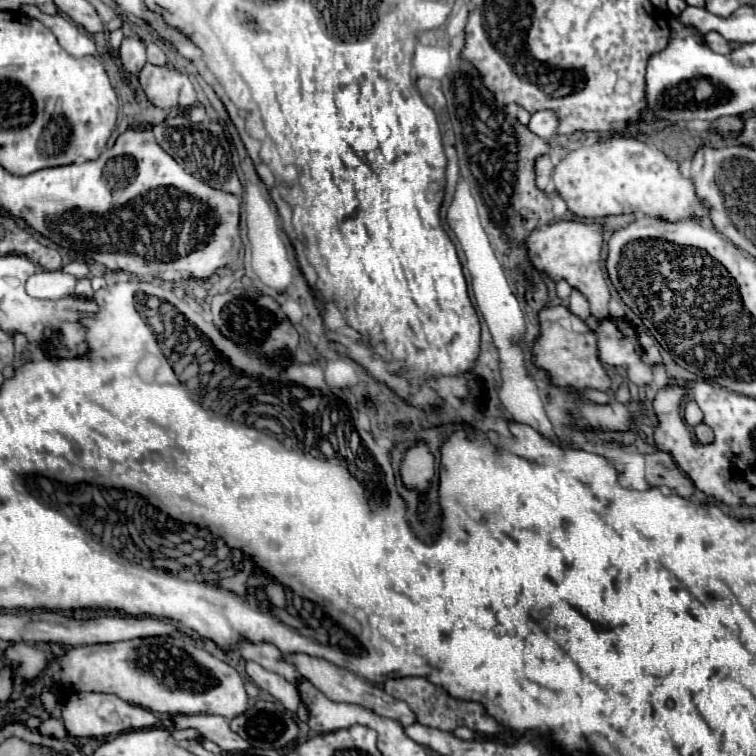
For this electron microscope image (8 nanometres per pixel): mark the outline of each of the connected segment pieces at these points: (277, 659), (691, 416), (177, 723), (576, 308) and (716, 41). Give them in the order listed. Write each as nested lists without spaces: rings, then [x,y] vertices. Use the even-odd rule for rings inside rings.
[[[261,642],[261,644],[241,644],[239,652],[245,656],[245,660],[253,660],[257,664],[261,664],[263,668],[267,668],[269,672],[275,672],[279,676],[283,676],[289,684],[293,684],[295,688],[299,688],[301,682],[305,682],[305,678],[299,674],[299,670],[287,662],[281,652],[277,650],[277,646]]]
[[[689,400],[689,410],[685,410],[685,420],[687,420],[687,424],[697,426],[697,424],[701,422],[701,418],[703,418],[703,414],[701,414],[697,402],[695,402],[695,400]]]
[[[177,714],[171,718],[173,726],[177,730],[183,728],[195,728],[203,738],[215,742],[223,752],[231,750],[245,750],[249,748],[249,742],[239,738],[229,730],[229,722],[221,716],[211,716],[211,714]]]
[[[573,290],[573,292],[571,292],[569,310],[571,310],[573,314],[577,314],[581,320],[587,320],[587,318],[591,316],[591,312],[589,312],[589,302],[587,302],[587,298],[585,298],[579,290]]]
[[[709,32],[709,34],[705,34],[705,42],[707,42],[707,46],[713,50],[713,52],[719,52],[719,54],[729,54],[729,42],[721,36],[721,34],[717,34],[717,32]]]

